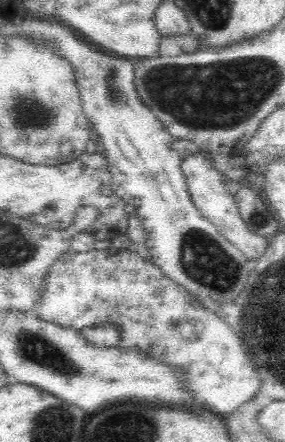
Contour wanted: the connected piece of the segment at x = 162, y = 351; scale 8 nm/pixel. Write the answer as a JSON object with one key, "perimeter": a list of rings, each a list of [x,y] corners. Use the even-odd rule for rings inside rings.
{"perimeter":[[[115,230],[119,236],[111,236],[112,240],[102,240],[102,243],[87,252],[65,252],[55,260],[55,268],[49,268],[45,284],[41,288],[39,304],[35,304],[33,314],[44,322],[57,324],[62,328],[83,331],[97,327],[97,324],[121,324],[123,338],[119,342],[121,348],[139,348],[143,354],[149,354],[169,366],[179,366],[189,379],[189,390],[195,398],[195,408],[201,404],[213,412],[229,416],[235,408],[243,406],[247,401],[260,398],[261,375],[251,364],[243,342],[217,314],[209,310],[197,312],[197,302],[189,298],[189,294],[171,282],[157,266],[139,258],[137,244],[131,242],[127,234]]]}

